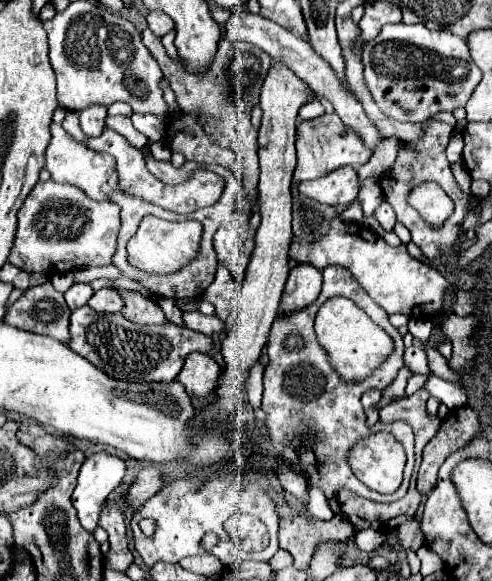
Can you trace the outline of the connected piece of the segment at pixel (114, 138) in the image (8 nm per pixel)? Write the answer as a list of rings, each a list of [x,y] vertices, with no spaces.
[[[104,128],[104,132],[96,138],[88,138],[86,142],[88,148],[92,150],[98,150],[98,152],[106,152],[106,154],[112,154],[118,162],[118,174],[120,174],[120,188],[128,194],[134,194],[134,196],[140,196],[156,206],[164,206],[164,210],[172,210],[176,214],[190,214],[190,212],[196,212],[200,208],[206,208],[206,206],[212,206],[222,190],[224,190],[224,178],[220,178],[218,174],[210,172],[210,170],[204,170],[204,168],[198,168],[198,172],[192,172],[188,176],[188,180],[180,182],[178,186],[176,184],[166,184],[158,178],[154,178],[144,160],[142,160],[142,154],[138,148],[130,146],[128,140],[124,140],[124,136],[120,136],[118,132],[110,130],[110,128]]]

